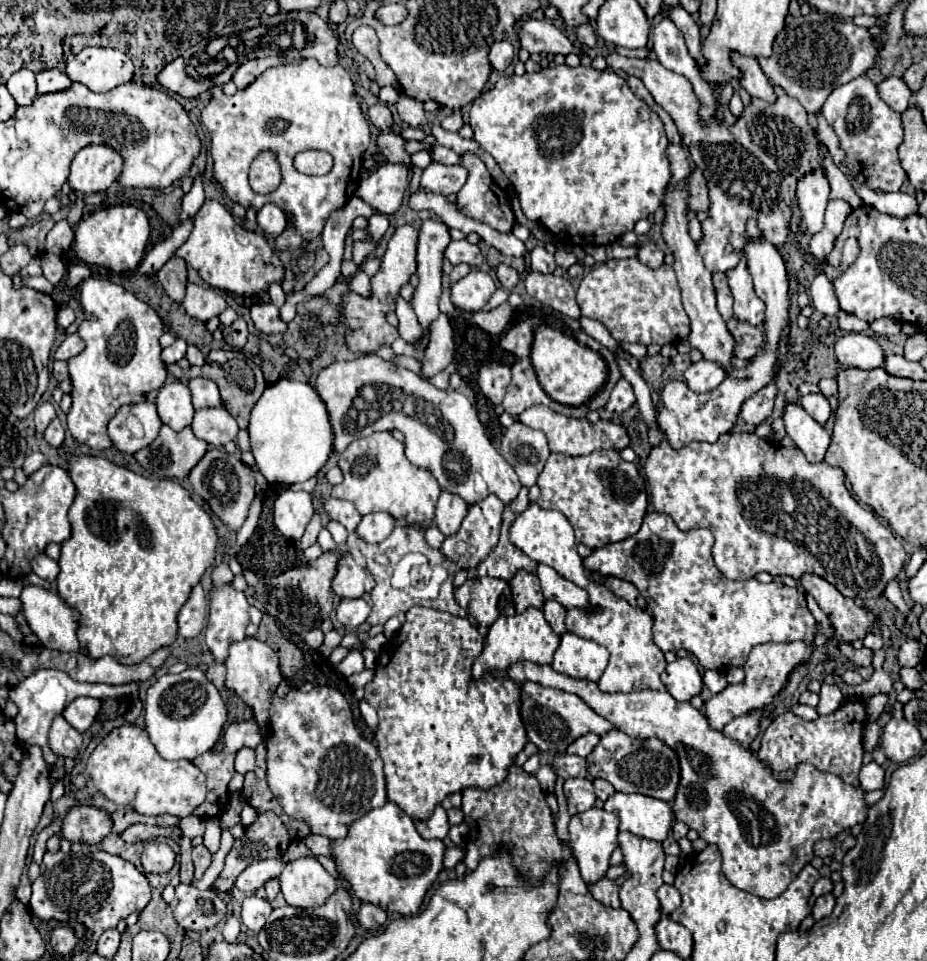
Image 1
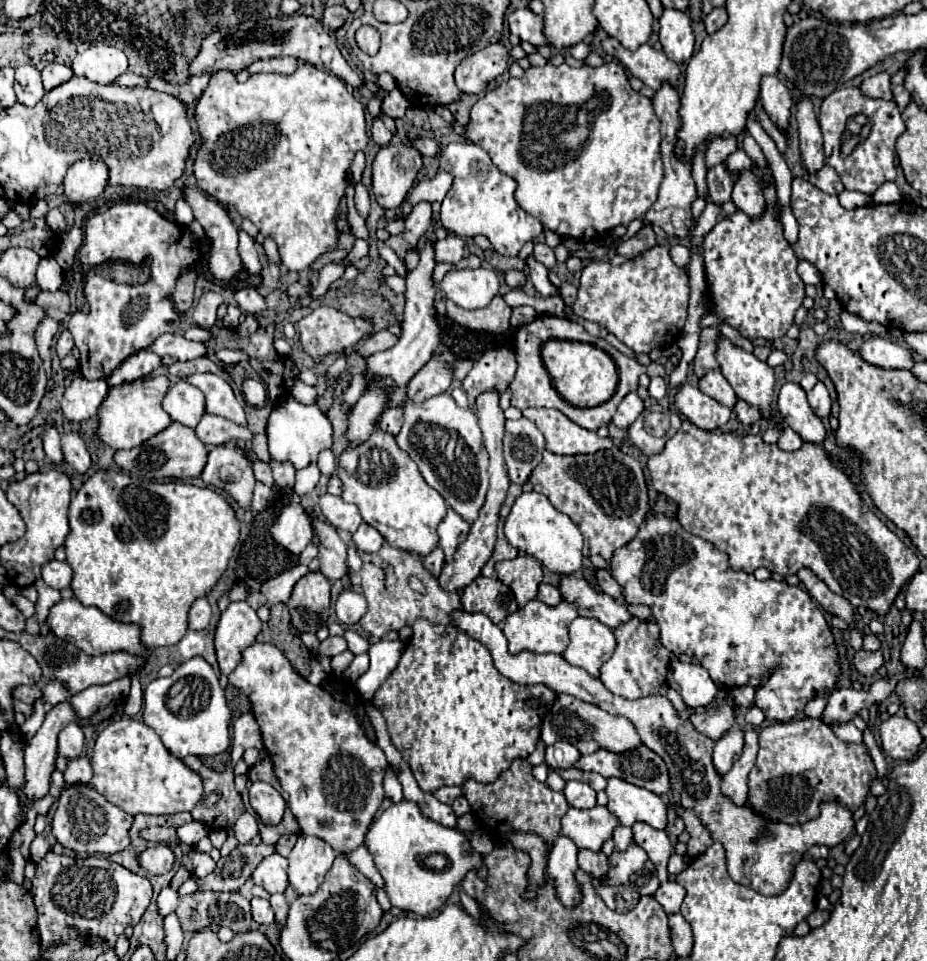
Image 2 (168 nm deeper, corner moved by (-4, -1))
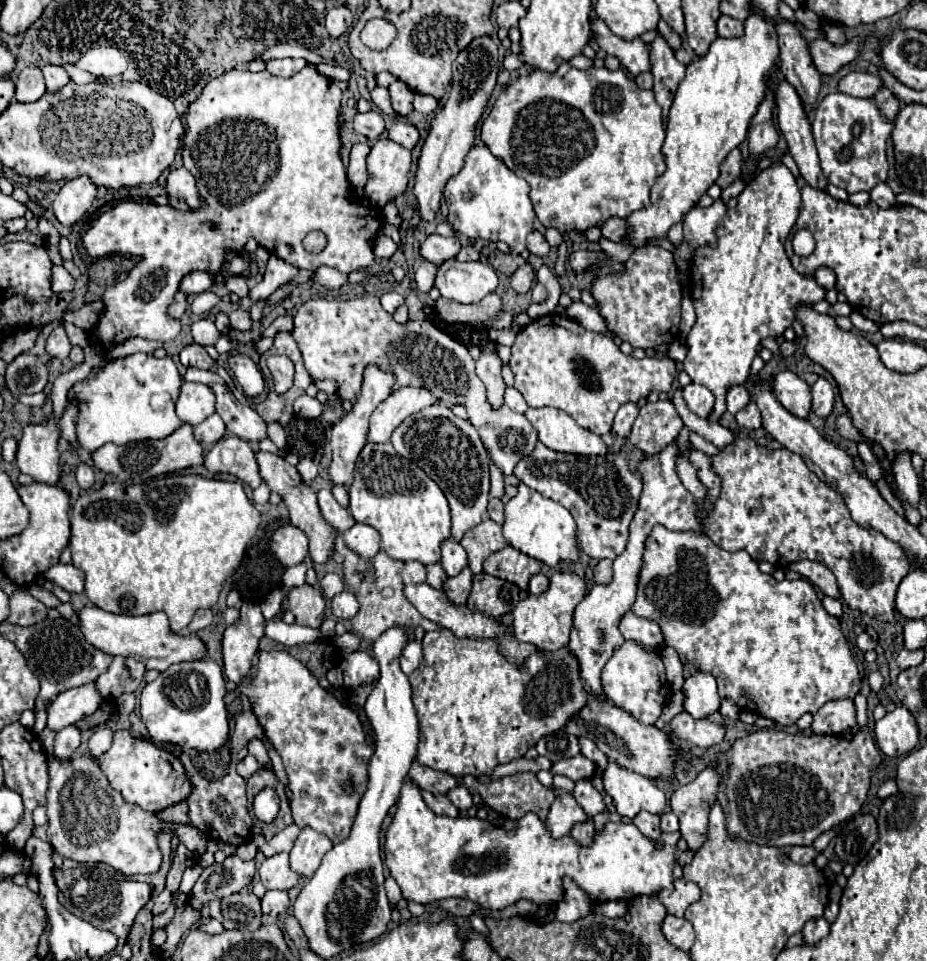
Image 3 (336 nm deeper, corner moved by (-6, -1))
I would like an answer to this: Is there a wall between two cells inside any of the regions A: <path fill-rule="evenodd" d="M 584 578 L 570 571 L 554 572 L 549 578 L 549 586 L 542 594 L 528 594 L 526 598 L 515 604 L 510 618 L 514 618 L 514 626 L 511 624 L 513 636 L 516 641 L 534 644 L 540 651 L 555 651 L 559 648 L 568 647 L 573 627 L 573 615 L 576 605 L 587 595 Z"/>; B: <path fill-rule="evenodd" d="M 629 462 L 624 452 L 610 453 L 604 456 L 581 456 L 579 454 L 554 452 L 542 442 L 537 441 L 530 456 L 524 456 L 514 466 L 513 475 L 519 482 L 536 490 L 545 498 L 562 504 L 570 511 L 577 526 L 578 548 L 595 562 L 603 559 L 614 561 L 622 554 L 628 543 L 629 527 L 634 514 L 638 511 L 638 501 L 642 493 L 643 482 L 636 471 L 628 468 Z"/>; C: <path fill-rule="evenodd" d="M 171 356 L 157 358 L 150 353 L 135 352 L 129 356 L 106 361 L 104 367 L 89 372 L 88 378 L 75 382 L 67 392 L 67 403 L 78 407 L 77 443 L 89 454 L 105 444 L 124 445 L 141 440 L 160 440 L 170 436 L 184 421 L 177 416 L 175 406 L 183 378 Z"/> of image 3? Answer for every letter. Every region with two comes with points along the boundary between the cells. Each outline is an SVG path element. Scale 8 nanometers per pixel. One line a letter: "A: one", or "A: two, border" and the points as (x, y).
A: one
B: one
C: one

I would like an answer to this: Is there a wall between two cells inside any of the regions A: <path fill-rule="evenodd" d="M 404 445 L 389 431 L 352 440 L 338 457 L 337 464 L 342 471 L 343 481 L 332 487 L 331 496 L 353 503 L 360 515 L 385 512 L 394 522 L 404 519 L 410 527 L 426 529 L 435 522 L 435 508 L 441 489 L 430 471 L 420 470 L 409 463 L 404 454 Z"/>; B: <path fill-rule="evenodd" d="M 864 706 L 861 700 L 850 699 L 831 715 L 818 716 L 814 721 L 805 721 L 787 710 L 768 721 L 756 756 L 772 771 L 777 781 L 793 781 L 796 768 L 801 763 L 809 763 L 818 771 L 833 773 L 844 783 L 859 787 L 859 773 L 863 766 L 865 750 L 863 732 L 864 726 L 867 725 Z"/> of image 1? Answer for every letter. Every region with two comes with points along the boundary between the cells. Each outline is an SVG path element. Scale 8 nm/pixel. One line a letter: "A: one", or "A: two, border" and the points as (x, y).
A: one
B: one

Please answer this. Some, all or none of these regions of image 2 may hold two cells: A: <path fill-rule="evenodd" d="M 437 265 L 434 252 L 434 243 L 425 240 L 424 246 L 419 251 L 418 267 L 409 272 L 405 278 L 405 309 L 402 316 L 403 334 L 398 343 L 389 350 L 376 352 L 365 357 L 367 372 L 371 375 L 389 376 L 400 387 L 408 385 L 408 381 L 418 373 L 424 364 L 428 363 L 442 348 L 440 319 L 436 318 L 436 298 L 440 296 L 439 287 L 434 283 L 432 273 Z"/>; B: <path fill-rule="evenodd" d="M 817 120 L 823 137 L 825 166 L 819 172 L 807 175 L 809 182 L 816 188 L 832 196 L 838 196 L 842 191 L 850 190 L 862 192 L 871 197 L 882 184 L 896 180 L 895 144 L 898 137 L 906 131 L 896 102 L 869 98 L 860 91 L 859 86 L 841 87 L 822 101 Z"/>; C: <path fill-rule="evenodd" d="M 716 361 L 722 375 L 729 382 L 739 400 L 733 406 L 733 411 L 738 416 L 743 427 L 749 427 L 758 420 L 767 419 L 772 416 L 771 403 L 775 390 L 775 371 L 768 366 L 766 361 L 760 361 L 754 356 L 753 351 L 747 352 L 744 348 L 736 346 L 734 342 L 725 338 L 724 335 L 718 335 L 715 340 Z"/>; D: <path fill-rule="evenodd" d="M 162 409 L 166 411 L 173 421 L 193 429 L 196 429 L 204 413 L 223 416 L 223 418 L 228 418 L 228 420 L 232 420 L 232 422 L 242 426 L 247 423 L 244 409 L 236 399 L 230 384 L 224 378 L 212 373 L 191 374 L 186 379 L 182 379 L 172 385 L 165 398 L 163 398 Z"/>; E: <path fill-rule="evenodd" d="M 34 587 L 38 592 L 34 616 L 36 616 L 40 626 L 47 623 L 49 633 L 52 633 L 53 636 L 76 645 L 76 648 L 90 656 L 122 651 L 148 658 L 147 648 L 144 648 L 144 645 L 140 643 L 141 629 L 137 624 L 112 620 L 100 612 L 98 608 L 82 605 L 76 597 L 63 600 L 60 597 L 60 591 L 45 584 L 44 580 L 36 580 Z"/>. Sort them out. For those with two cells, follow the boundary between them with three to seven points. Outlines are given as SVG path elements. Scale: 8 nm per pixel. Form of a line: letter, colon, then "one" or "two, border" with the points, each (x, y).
A: one
B: two, border (825, 165), (831, 165), (835, 169), (845, 189)
C: two, border (739, 400), (743, 399), (754, 406), (764, 418)
D: two, border (185, 381), (195, 385), (203, 393), (205, 412)
E: two, border (61, 599), (54, 602), (48, 608), (46, 622)

